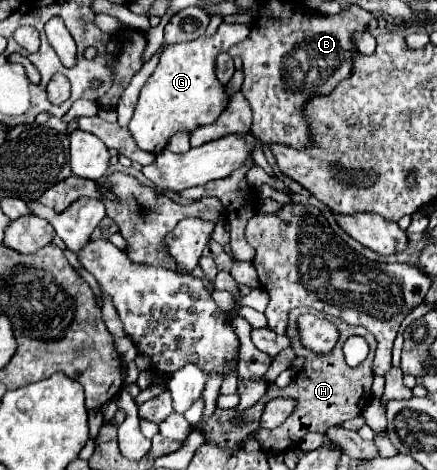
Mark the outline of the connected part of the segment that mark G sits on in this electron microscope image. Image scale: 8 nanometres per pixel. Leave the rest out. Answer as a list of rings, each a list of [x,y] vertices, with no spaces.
[[[222,22],[216,34],[210,38],[164,46],[156,70],[150,74],[150,78],[140,90],[140,98],[128,126],[138,148],[150,154],[158,154],[168,146],[174,134],[194,132],[198,126],[206,126],[220,118],[222,110],[228,106],[230,96],[226,92],[226,86],[216,76],[216,56],[246,40],[248,34],[250,26],[246,24]]]

